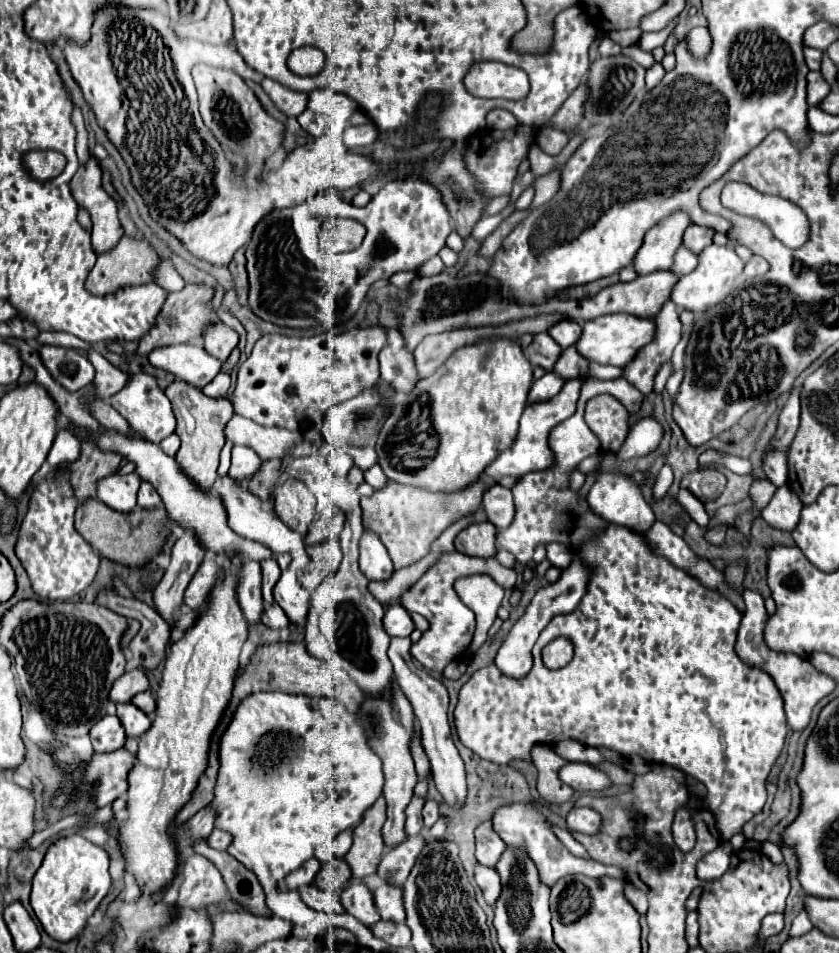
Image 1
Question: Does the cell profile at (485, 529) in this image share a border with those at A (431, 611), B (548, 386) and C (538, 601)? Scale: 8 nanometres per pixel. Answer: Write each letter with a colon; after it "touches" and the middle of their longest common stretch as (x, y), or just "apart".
A: touches (474, 556)
B: apart
C: apart

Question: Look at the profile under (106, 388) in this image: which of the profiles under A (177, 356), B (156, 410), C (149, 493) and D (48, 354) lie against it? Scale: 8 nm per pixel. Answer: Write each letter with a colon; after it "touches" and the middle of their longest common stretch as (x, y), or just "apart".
A: apart
B: touches (120, 388)
C: apart
D: touches (93, 367)

